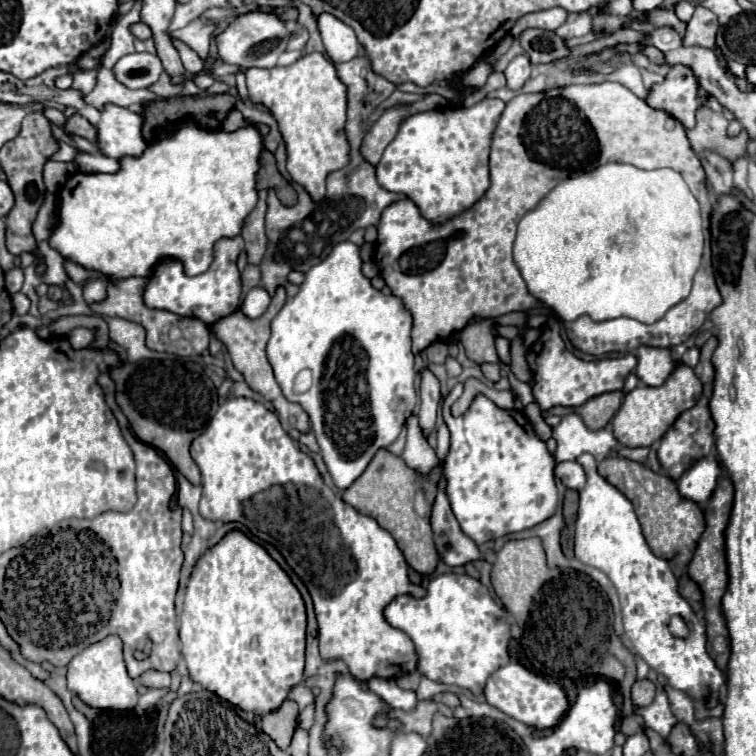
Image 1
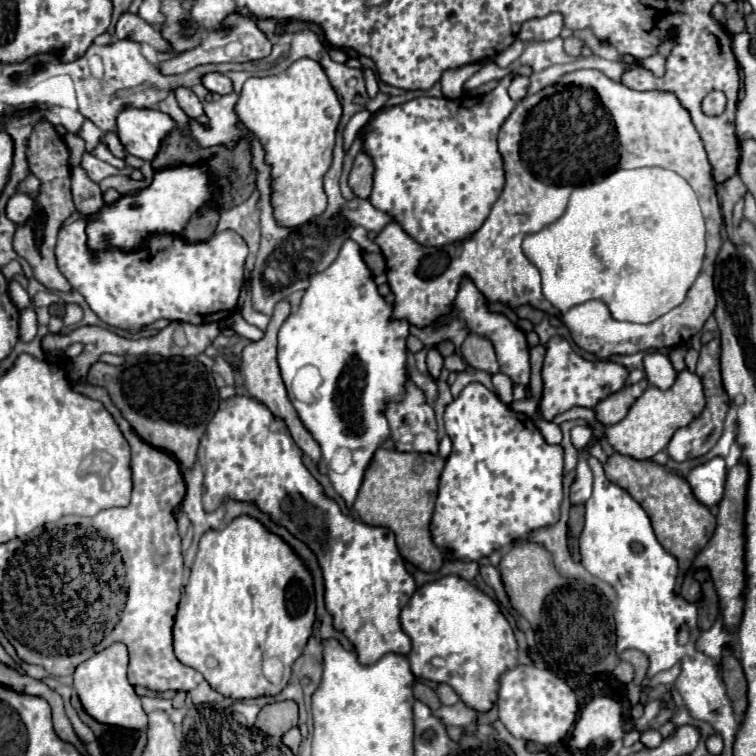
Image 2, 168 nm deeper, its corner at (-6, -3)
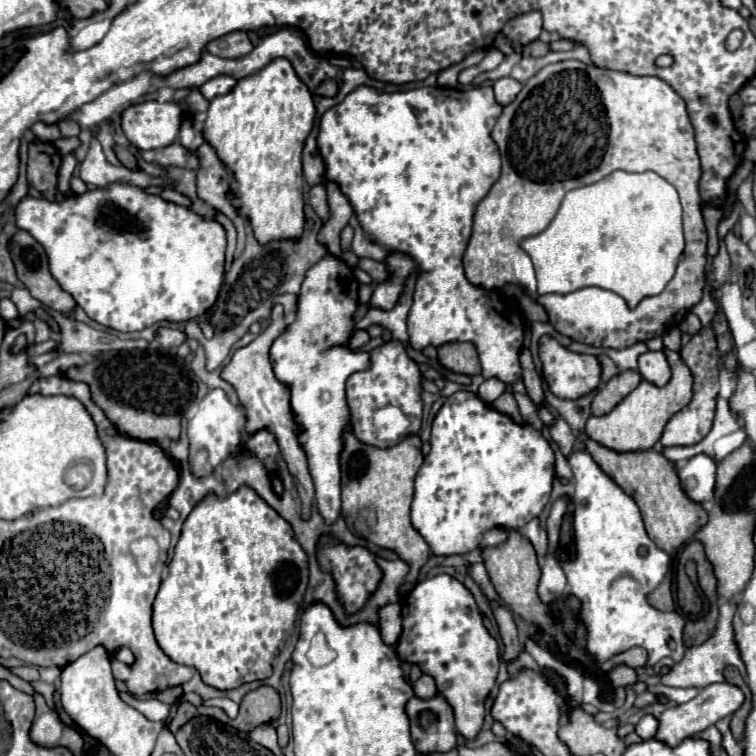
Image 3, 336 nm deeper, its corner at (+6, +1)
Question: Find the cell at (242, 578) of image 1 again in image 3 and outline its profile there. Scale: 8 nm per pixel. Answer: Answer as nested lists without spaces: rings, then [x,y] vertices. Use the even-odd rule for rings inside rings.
[[[250,487],[218,499],[208,495],[188,515],[168,575],[154,601],[152,627],[156,641],[172,661],[194,667],[202,681],[228,691],[272,675],[272,661],[284,647],[284,637],[294,629],[296,613],[308,587],[308,557],[292,527],[270,509]]]

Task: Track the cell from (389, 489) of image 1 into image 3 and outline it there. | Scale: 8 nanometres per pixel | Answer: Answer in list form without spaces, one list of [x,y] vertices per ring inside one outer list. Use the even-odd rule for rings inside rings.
[[[351,428],[344,431],[344,451],[342,451],[342,515],[350,529],[354,529],[362,539],[378,547],[396,551],[402,561],[410,565],[408,581],[402,593],[408,593],[416,585],[420,569],[430,557],[430,547],[422,535],[410,523],[410,503],[414,495],[414,477],[424,461],[418,445],[418,435],[410,435],[394,447],[378,449],[364,445],[350,435]]]

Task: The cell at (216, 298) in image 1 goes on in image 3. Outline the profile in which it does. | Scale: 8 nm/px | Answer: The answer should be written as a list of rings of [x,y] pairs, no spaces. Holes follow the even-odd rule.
[[[108,185],[102,189],[92,189],[84,195],[76,195],[76,197],[66,197],[62,203],[54,201],[46,201],[42,197],[24,197],[24,201],[20,201],[20,205],[16,205],[16,225],[24,231],[28,231],[46,251],[48,255],[48,263],[50,263],[50,273],[52,277],[60,283],[60,287],[64,291],[68,291],[74,301],[86,311],[86,315],[90,319],[94,319],[96,323],[104,325],[104,327],[112,327],[116,331],[140,331],[144,327],[150,327],[156,321],[186,321],[186,319],[194,319],[202,313],[206,313],[220,291],[222,285],[222,277],[224,277],[224,251],[226,251],[226,231],[222,229],[220,223],[216,221],[206,221],[200,215],[196,215],[194,211],[190,211],[188,207],[176,205],[176,203],[168,203],[164,199],[160,199],[158,195],[148,195],[144,193],[140,187],[134,185]]]

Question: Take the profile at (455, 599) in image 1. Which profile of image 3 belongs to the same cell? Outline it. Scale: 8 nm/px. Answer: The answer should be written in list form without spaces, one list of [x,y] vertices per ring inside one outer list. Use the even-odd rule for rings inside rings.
[[[436,575],[428,577],[422,583],[418,583],[404,599],[402,603],[402,635],[400,645],[396,645],[396,655],[400,661],[418,665],[422,673],[428,673],[434,677],[438,693],[452,705],[456,729],[462,737],[474,739],[484,723],[484,699],[496,685],[498,669],[500,669],[500,647],[498,641],[488,633],[484,627],[482,615],[478,611],[478,605],[472,597],[472,593],[454,577],[450,575]]]

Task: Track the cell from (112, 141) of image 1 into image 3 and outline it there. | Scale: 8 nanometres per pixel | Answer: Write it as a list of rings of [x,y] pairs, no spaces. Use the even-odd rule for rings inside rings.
[[[144,101],[122,111],[122,131],[136,149],[160,149],[178,137],[182,103]]]

